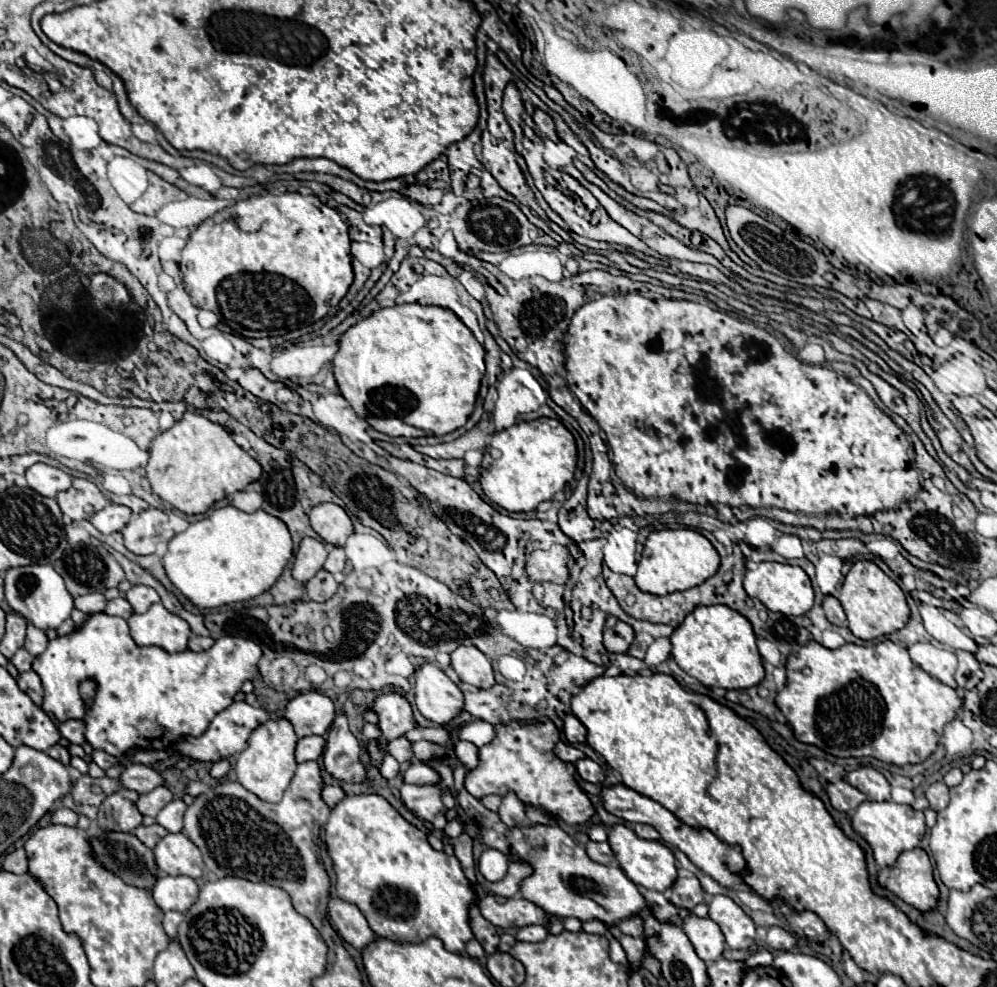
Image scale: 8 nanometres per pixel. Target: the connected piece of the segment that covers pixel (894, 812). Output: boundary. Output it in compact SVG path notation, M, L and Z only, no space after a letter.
M865 801L857 807L857 813L853 815L853 829L871 845L875 861L883 865L895 865L897 857L903 851L915 849L919 841L925 835L925 817L923 811L915 811L911 805L899 805L893 801Z

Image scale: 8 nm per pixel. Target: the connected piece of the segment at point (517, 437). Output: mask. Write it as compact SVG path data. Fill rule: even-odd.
M541 417L535 421L521 421L509 429L503 429L491 437L491 443L485 447L481 463L481 487L485 495L507 511L533 511L541 501L551 499L557 491L573 479L577 465L575 437L561 425L559 419Z

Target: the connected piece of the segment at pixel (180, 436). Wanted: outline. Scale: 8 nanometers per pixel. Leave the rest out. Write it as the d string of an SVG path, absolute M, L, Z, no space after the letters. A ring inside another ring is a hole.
M185 413L181 421L177 421L171 429L159 433L149 449L149 463L145 467L147 479L151 483L153 493L157 493L163 501L171 503L175 509L179 509L185 515L203 515L213 507L213 503L225 499L227 495L233 495L235 491L245 489L249 483L257 481L261 477L261 465L257 459L253 459L245 449L241 449L225 431L221 425L209 421L203 415L197 413Z

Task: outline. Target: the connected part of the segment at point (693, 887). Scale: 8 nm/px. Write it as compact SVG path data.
M687 877L687 879L677 879L677 881L671 885L669 901L671 901L675 907L679 907L679 909L693 911L693 907L703 901L703 895L705 895L705 893L703 893L697 877Z

